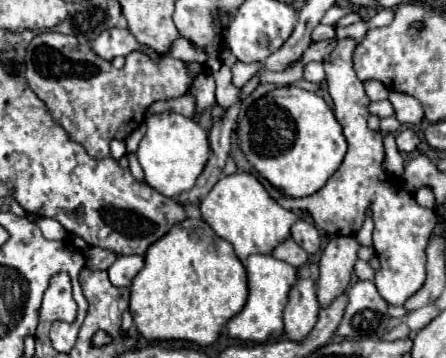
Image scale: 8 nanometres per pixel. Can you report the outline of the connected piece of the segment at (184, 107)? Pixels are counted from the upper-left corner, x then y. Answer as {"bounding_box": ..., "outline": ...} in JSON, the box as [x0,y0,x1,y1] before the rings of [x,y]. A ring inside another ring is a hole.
{"bounding_box":[148,94,194,116],"outline":[[[184,94],[176,100],[168,100],[168,102],[154,102],[148,110],[148,114],[160,112],[160,110],[174,110],[180,112],[182,116],[192,116],[194,114],[194,98],[190,94]]]}

